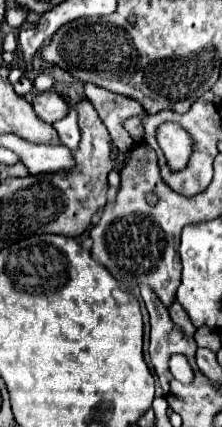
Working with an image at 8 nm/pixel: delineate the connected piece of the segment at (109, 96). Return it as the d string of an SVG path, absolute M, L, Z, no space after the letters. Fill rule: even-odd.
M91 83L85 85L85 95L93 103L99 119L109 129L109 135L111 135L113 143L117 145L117 149L121 153L129 151L129 147L133 145L133 139L123 129L123 121L133 117L133 115L139 115L139 117L145 115L145 109L141 107L141 103L131 99L131 97L125 97L125 95L109 93L107 89L95 87Z

